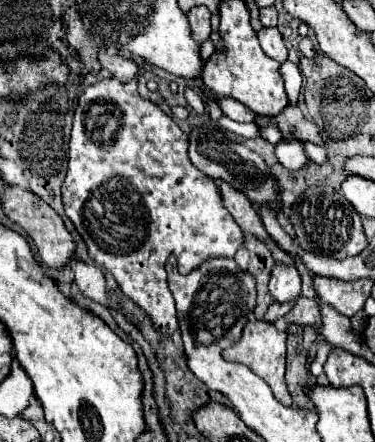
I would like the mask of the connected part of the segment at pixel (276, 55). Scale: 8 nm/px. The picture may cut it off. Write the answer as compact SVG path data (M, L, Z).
M261 27L257 31L257 37L259 37L259 43L261 43L265 55L269 55L271 59L275 59L279 63L283 63L287 59L287 47L285 47L283 37L277 27Z

